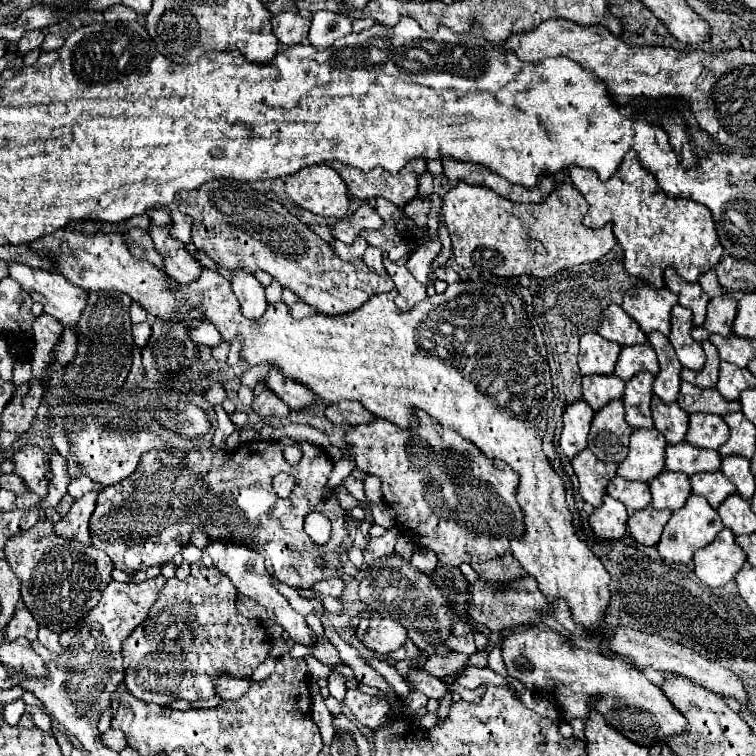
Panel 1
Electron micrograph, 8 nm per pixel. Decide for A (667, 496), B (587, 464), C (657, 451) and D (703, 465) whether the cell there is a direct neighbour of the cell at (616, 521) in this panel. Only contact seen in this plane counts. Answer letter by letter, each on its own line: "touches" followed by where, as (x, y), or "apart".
A: apart
B: touches (602, 500)
C: apart
D: apart

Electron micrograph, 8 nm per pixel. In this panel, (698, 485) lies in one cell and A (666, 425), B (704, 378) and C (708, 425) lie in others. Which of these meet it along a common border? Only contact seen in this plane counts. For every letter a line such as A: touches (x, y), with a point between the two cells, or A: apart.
A: apart
B: apart
C: apart

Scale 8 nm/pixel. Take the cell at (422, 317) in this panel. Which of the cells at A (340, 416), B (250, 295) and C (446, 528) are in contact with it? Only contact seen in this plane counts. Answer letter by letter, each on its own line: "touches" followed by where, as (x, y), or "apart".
A: touches (356, 401)
B: touches (240, 305)
C: touches (482, 453)

